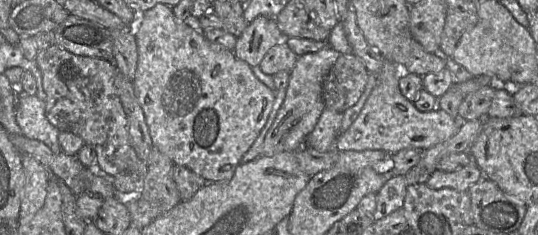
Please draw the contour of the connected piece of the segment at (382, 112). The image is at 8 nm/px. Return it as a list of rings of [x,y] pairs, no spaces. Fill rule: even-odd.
[[[385,60],[376,74],[376,85],[353,124],[338,136],[335,148],[339,152],[382,150],[395,154],[403,149],[427,150],[451,138],[459,129],[461,121],[444,110],[436,108],[421,112],[413,102],[406,99],[399,88],[402,74],[400,67]]]

